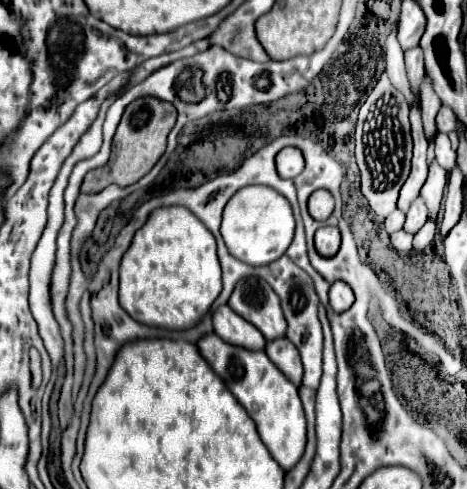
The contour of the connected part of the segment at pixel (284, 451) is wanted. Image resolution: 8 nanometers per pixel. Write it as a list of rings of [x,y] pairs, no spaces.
[[[209,333],[197,341],[197,347],[211,369],[223,379],[227,389],[237,397],[237,401],[245,407],[249,417],[255,421],[257,431],[273,459],[283,467],[291,469],[303,455],[307,441],[307,423],[301,399],[297,395],[297,387],[267,359],[265,351],[251,351],[245,347],[235,347],[219,335]]]

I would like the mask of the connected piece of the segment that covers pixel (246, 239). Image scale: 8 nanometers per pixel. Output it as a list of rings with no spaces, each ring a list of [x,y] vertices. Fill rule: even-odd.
[[[263,185],[241,187],[223,209],[223,223],[221,223],[223,241],[231,255],[249,265],[267,265],[279,259],[291,243],[293,231],[295,219],[291,205],[283,195],[279,195],[271,187]]]

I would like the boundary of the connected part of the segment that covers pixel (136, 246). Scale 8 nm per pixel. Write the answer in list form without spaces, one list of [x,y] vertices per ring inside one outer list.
[[[161,207],[151,211],[147,223],[133,235],[129,251],[123,253],[119,263],[119,303],[139,323],[189,329],[203,319],[213,301],[221,293],[221,265],[217,259],[215,237],[211,231],[185,207]]]

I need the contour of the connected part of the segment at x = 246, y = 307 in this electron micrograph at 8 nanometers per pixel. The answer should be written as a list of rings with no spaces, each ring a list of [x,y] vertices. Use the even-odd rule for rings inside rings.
[[[239,279],[229,297],[229,305],[245,321],[253,323],[265,339],[277,339],[285,335],[287,321],[283,317],[279,297],[265,279]]]

